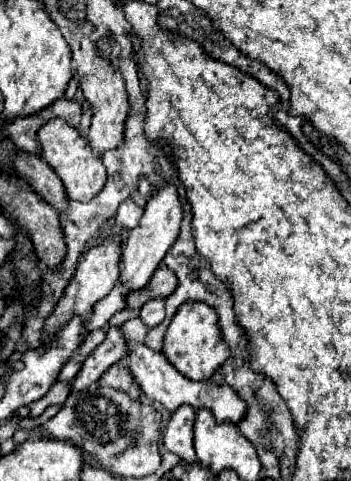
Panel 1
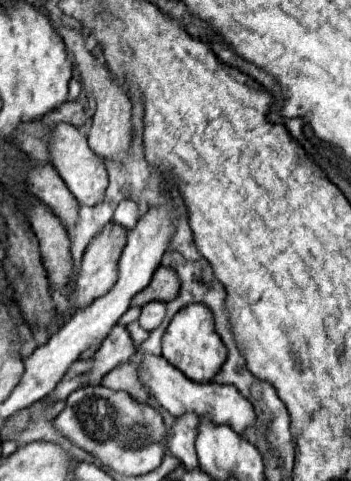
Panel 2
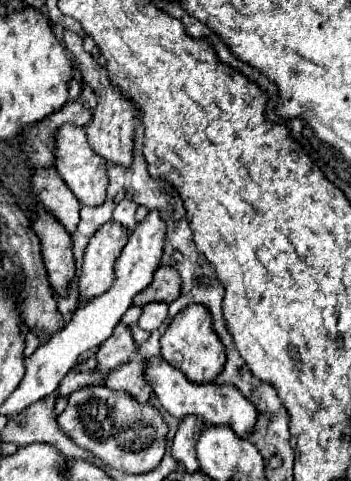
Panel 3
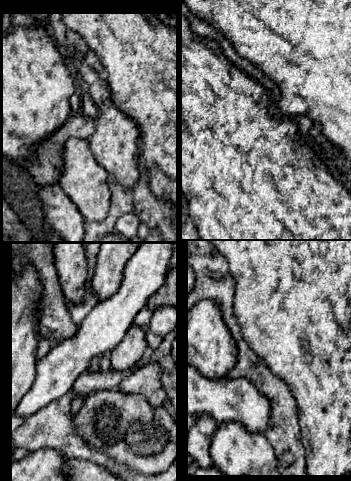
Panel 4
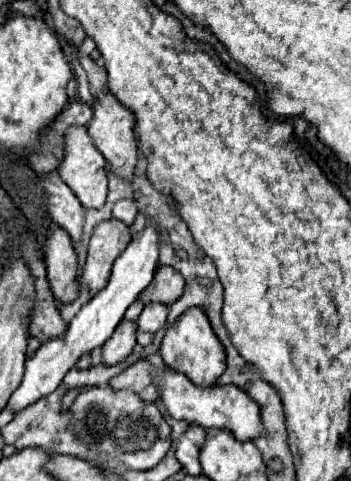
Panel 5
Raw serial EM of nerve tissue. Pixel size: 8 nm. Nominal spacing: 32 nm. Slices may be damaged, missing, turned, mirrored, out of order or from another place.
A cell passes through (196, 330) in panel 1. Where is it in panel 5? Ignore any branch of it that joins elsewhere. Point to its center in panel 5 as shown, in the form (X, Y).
(190, 347)

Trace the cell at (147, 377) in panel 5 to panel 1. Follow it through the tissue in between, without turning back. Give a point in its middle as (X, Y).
(117, 377)

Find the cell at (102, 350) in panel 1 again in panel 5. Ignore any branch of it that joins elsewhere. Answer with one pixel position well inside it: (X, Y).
(121, 345)

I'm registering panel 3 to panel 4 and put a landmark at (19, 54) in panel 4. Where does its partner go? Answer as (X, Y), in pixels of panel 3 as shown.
(17, 41)

